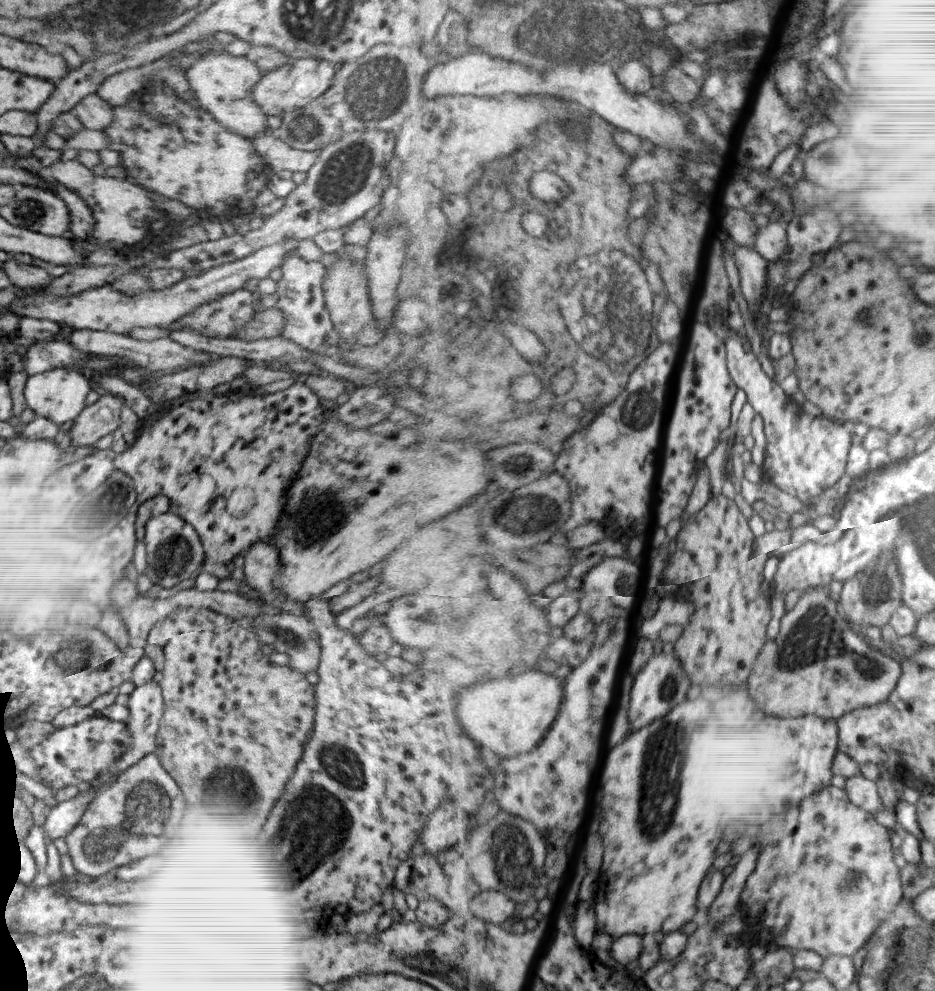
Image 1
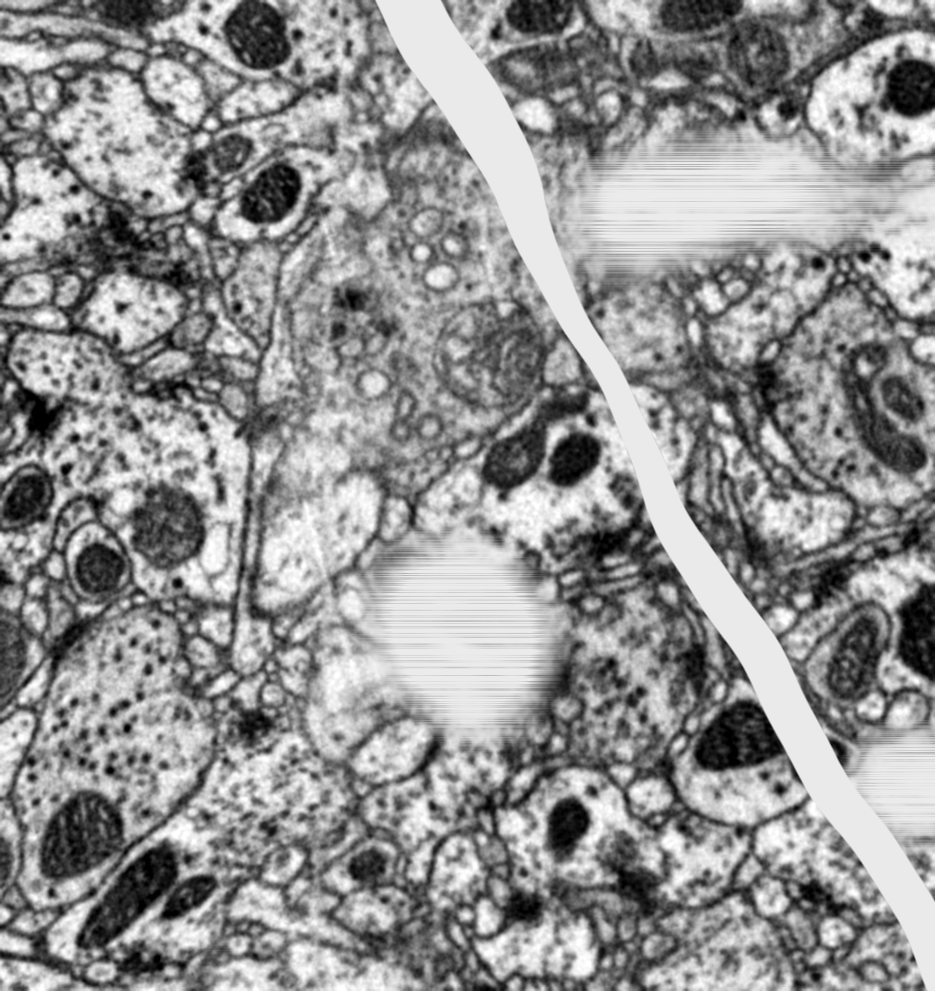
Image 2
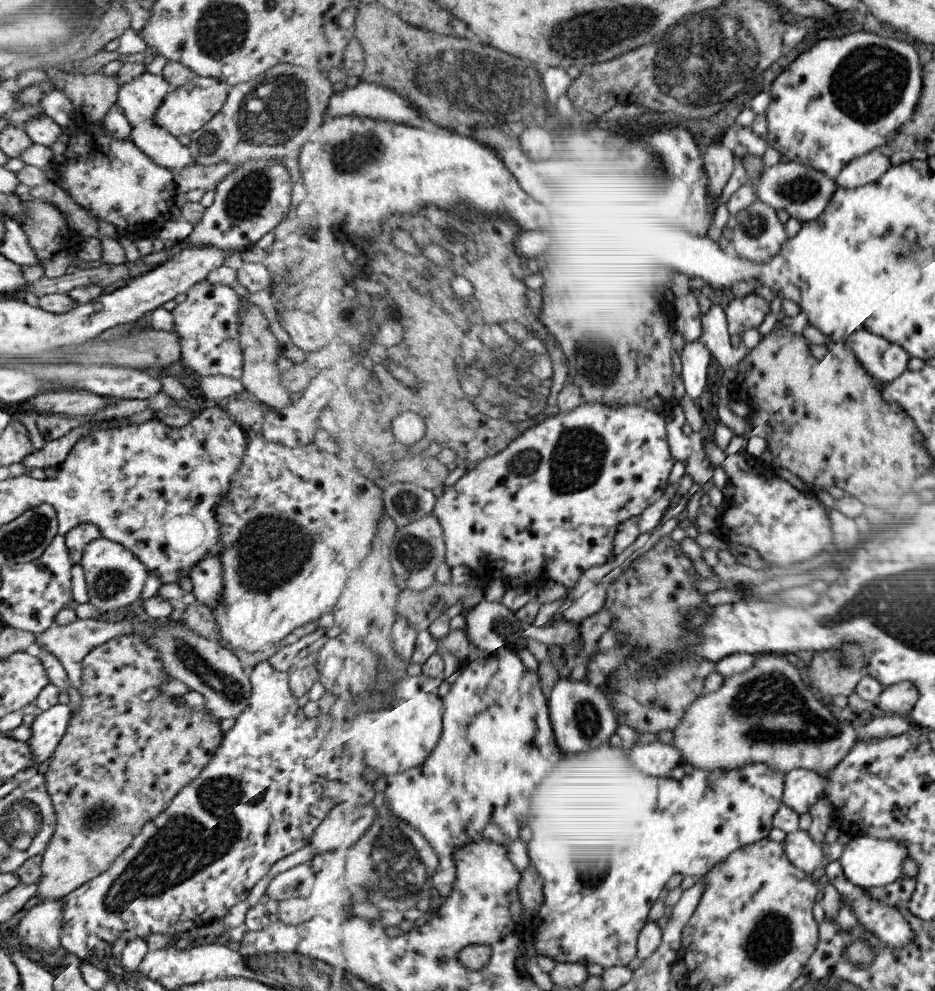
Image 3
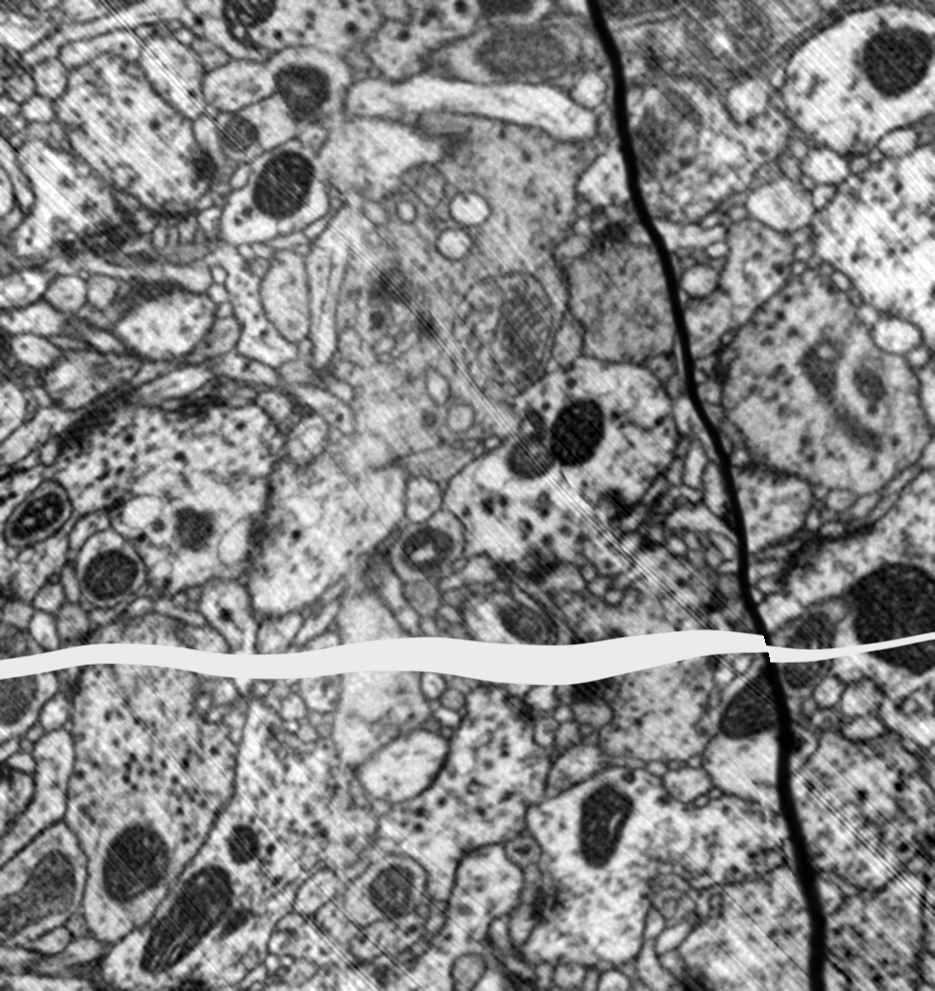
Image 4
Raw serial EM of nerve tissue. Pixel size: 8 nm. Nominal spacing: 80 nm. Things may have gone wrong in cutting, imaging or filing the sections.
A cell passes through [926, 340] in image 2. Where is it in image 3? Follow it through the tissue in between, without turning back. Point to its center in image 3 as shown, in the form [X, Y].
[877, 355]

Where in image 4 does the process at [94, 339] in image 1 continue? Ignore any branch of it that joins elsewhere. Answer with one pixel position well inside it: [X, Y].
[32, 351]

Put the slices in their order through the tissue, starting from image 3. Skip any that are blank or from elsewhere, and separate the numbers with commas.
3, 1, 4, 2

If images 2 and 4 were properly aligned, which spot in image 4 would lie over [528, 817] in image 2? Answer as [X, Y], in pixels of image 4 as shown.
[565, 814]

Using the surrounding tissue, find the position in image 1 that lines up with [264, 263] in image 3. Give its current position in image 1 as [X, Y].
[360, 243]

